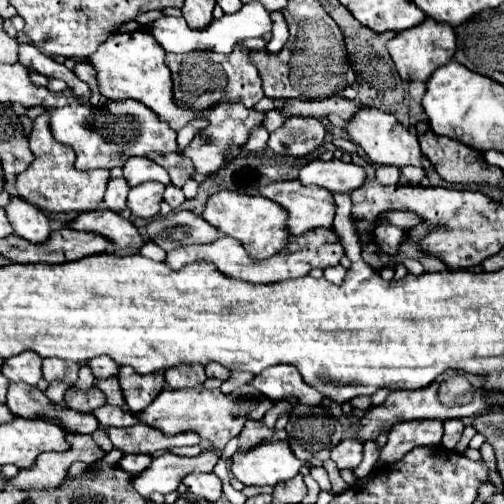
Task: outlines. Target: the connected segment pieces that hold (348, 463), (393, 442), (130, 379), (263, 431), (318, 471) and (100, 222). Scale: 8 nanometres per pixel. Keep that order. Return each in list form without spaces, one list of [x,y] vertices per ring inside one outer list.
[[[342,440],[332,452],[330,458],[338,464],[340,470],[352,470],[362,462],[362,442],[360,440]]]
[[[408,420],[390,428],[388,440],[381,450],[380,459],[385,464],[394,464],[402,454],[414,446],[438,446],[442,440],[440,420]]]
[[[120,366],[116,378],[120,382],[128,408],[136,414],[138,410],[144,410],[154,400],[154,394],[158,394],[158,390],[164,388],[164,370],[140,376],[140,374],[134,374],[130,366]]]
[[[248,420],[240,432],[240,446],[252,446],[254,442],[260,442],[262,438],[278,438],[284,440],[286,438],[286,430],[272,430],[268,428],[262,420]]]
[[[316,466],[316,468],[310,468],[310,474],[312,478],[322,486],[322,490],[330,490],[330,480],[328,480],[328,472],[322,468],[322,466]]]
[[[106,208],[82,212],[68,226],[74,230],[82,230],[82,232],[98,232],[98,234],[114,240],[114,244],[118,248],[130,246],[138,252],[144,244],[144,238],[138,234],[138,230],[134,228],[132,222],[122,218],[118,212],[112,212]]]

